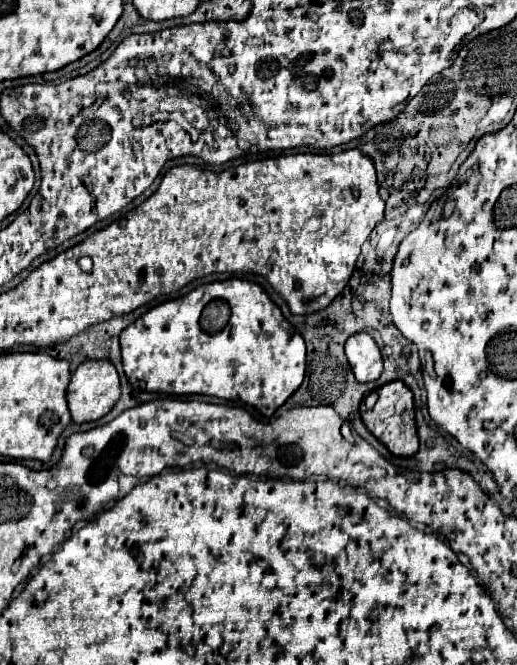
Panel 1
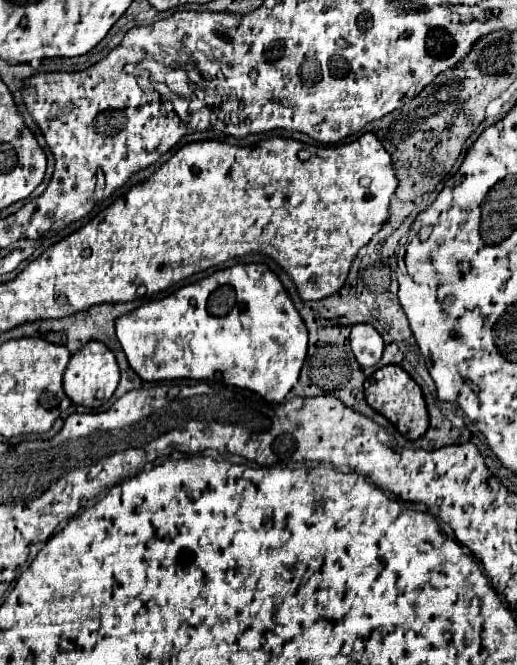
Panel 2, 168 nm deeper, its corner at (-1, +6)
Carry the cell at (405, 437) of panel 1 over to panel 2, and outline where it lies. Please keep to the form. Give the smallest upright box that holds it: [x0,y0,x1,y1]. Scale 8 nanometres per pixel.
[365,364,429,440]

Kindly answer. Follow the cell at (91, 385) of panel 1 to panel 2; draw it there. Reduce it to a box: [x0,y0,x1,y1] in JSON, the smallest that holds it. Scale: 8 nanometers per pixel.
[63,342,119,408]

